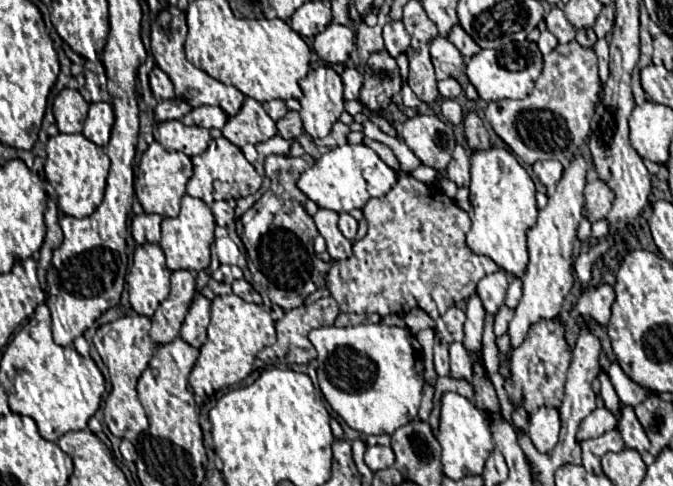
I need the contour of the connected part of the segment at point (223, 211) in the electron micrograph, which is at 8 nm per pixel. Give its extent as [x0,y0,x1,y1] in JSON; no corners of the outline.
[210,201,235,227]

